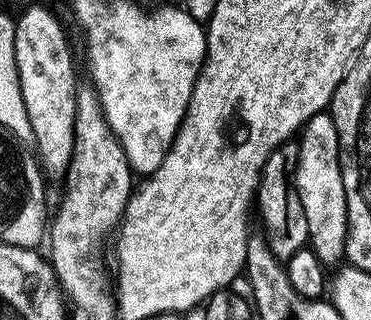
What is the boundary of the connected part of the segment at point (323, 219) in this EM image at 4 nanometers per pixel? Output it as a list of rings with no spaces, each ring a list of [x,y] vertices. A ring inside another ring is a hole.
[[[329,110],[313,115],[297,136],[298,163],[294,166],[294,184],[308,220],[309,246],[324,265],[331,265],[346,254],[346,194],[338,156],[338,134]]]

